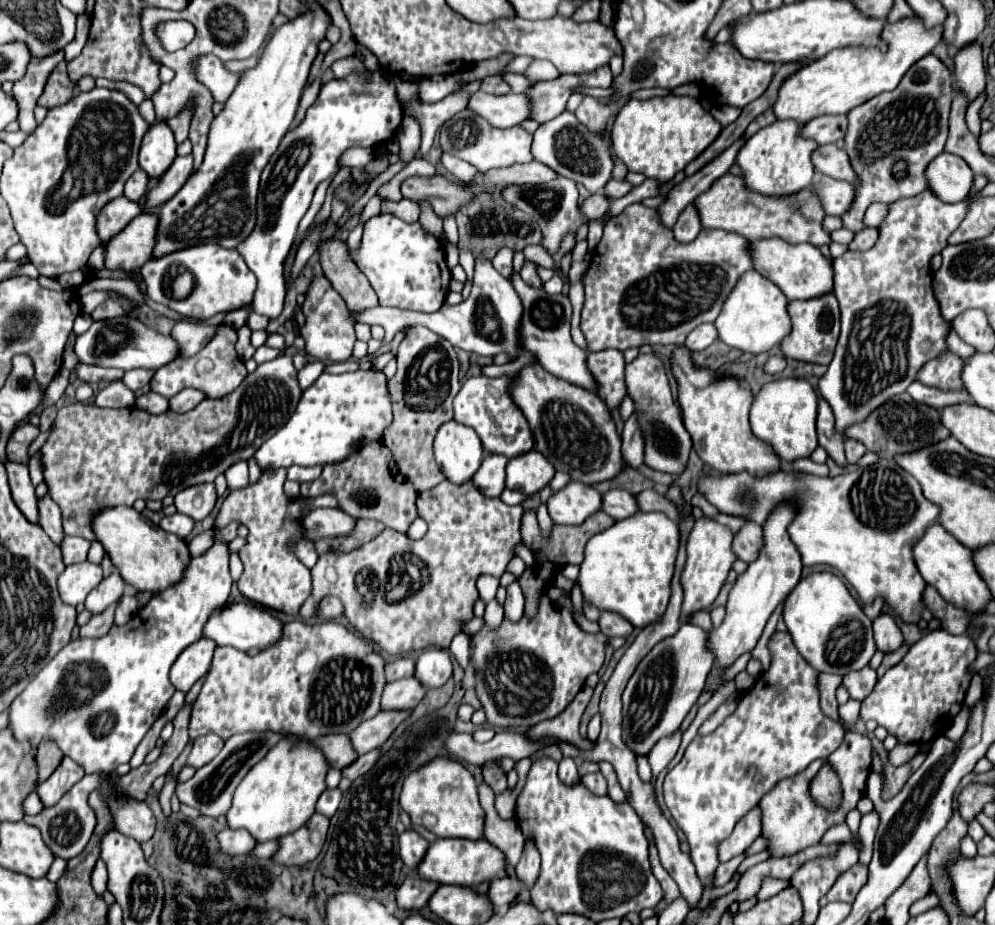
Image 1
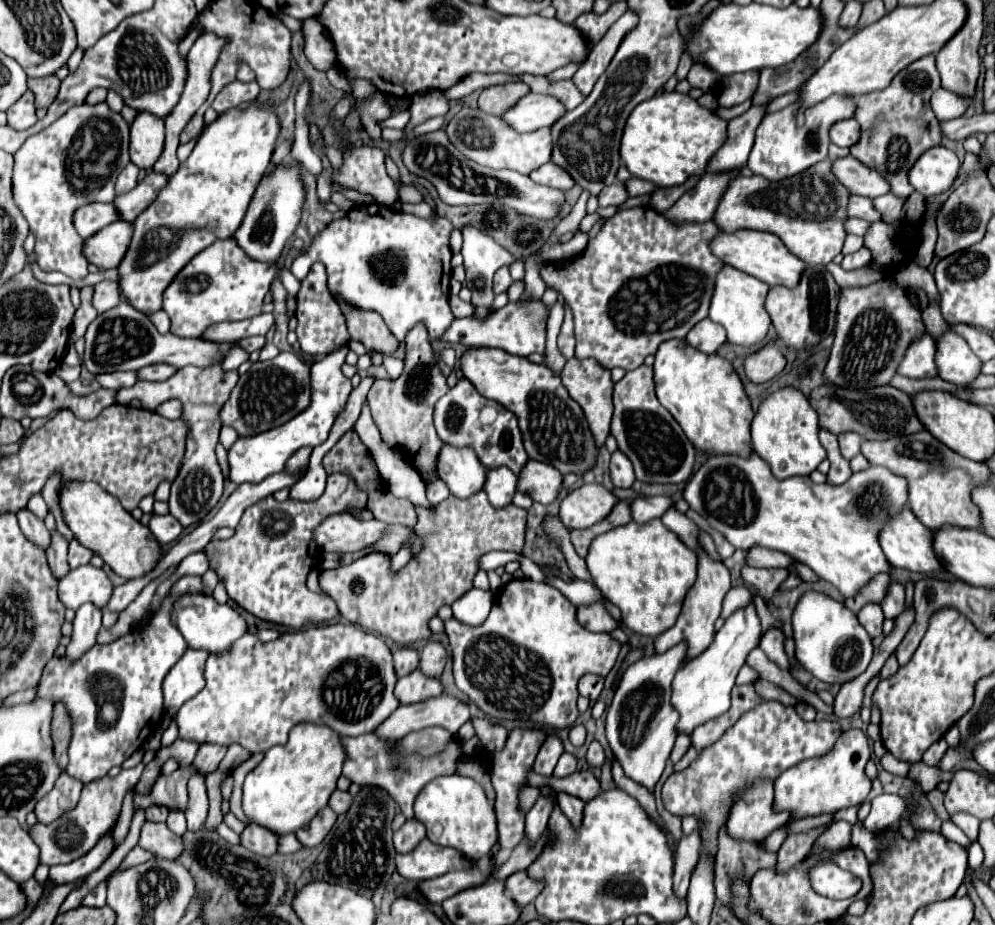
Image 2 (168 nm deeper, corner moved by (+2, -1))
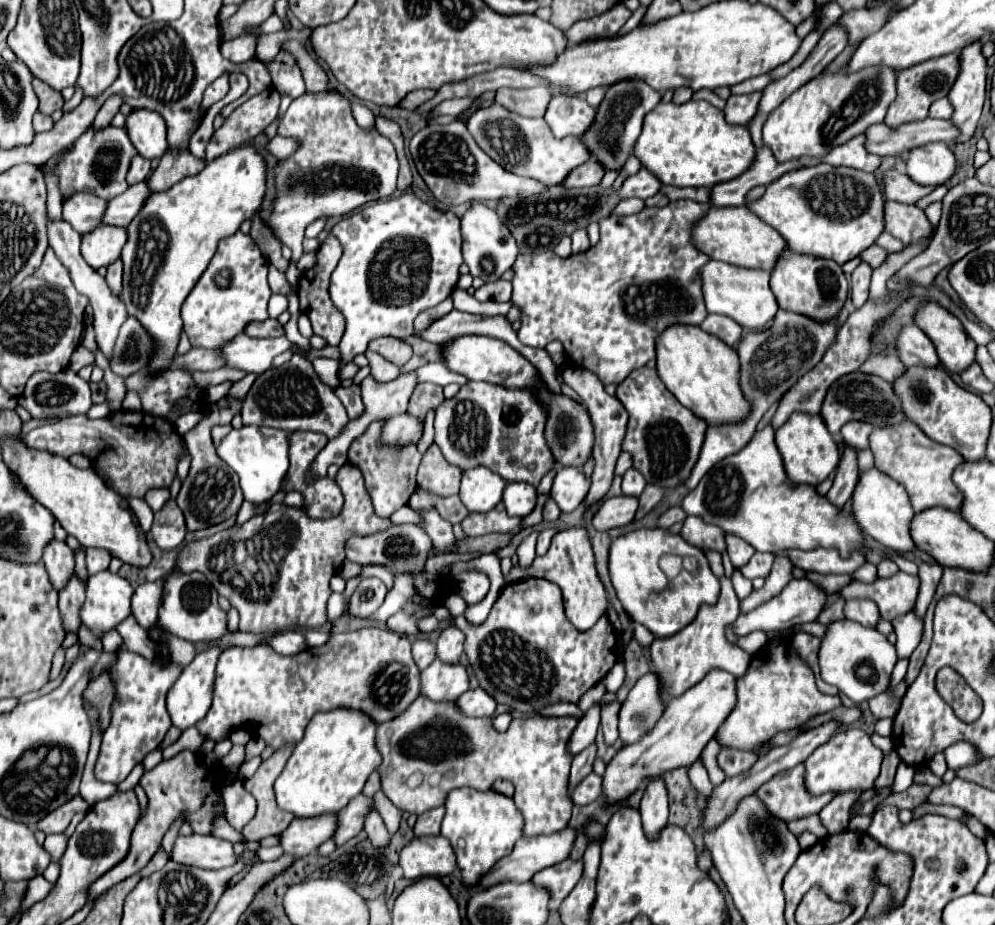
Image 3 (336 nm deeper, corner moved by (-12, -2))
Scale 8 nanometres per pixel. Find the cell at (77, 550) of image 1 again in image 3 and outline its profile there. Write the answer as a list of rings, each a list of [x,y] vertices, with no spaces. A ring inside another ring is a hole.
[[[86,548],[86,564],[88,564],[88,572],[90,574],[98,574],[102,570],[108,570],[112,556],[108,550],[102,548]]]

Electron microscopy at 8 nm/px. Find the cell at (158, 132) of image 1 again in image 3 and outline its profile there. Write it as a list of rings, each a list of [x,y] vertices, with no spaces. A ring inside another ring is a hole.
[[[132,110],[126,116],[126,132],[134,148],[144,158],[164,156],[166,144],[166,124],[158,112],[150,110]]]

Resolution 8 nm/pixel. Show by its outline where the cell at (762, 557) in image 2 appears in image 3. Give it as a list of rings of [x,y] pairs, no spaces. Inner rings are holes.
[[[786,550],[784,554],[788,554],[794,562],[794,566],[804,568],[808,572],[820,572],[820,574],[852,574],[856,572],[866,558],[862,558],[860,552],[850,554],[848,558],[842,558],[838,554],[838,550]]]

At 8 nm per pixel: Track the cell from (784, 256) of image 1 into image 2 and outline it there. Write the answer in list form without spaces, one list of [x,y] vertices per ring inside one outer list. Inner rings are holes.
[[[740,229],[736,233],[718,233],[718,237],[712,241],[712,253],[716,253],[716,257],[720,257],[724,263],[768,283],[770,287],[776,285],[784,285],[788,289],[796,287],[806,269],[806,263],[800,261],[800,257],[788,253],[786,245],[776,235],[764,231]]]

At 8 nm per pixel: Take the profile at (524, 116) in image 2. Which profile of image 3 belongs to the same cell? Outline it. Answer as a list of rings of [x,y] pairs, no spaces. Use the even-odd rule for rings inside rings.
[[[554,96],[544,120],[548,122],[552,134],[556,138],[566,138],[566,136],[582,136],[590,122],[594,122],[596,108],[590,106],[584,98],[570,98],[570,96]]]

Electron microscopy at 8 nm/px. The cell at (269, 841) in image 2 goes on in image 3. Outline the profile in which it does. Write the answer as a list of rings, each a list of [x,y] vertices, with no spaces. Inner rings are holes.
[[[322,814],[320,818],[296,818],[282,836],[282,848],[288,854],[308,856],[318,850],[318,846],[334,836],[338,828],[338,814]]]

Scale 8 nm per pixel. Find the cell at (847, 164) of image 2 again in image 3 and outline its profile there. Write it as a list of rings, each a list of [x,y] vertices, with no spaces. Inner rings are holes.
[[[898,170],[886,172],[884,184],[886,184],[886,198],[902,204],[916,204],[920,198],[928,196],[934,190],[934,186],[918,186],[914,180],[910,180],[906,174]]]

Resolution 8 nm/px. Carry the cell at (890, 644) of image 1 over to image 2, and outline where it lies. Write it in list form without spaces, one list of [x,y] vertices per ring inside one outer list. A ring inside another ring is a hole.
[[[866,605],[858,613],[858,621],[864,625],[864,629],[870,633],[870,637],[882,635],[882,623],[884,623],[884,613],[880,605]]]

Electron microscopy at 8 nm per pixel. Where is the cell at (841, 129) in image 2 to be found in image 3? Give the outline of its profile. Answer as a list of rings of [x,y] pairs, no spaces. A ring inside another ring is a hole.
[[[924,118],[918,122],[906,122],[898,128],[874,124],[866,130],[866,148],[878,156],[900,156],[912,146],[922,146],[926,142],[952,144],[956,136],[958,130],[950,120]]]

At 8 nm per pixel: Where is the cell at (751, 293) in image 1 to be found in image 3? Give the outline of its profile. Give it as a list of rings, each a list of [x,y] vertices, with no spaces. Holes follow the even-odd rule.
[[[710,260],[706,266],[702,266],[700,278],[702,278],[702,292],[706,298],[706,310],[710,314],[730,316],[742,328],[748,328],[748,330],[764,330],[772,322],[778,310],[778,304],[768,284],[770,272],[738,268],[726,262]]]

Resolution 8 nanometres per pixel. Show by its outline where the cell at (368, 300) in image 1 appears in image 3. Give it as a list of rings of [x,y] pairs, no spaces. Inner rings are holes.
[[[390,336],[388,338],[376,338],[374,342],[368,344],[368,348],[372,352],[378,352],[380,356],[390,360],[398,368],[402,368],[412,358],[412,346],[398,340],[398,338],[390,338]]]

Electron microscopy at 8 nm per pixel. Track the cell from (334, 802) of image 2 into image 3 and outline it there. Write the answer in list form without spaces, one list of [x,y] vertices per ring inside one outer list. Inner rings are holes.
[[[372,812],[366,816],[366,826],[364,826],[366,834],[368,834],[368,840],[378,846],[378,848],[386,848],[388,842],[390,842],[390,834],[386,830],[386,826],[382,824],[382,818],[378,812]]]

